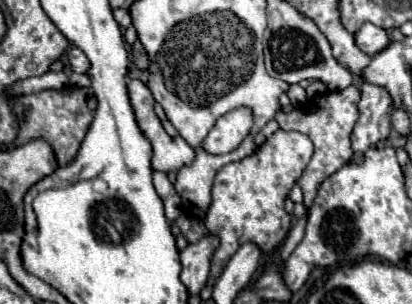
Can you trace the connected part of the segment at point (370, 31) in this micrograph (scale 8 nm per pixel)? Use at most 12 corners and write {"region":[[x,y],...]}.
{"region":[[364,24],[354,38],[368,56],[390,44],[386,30]]}

